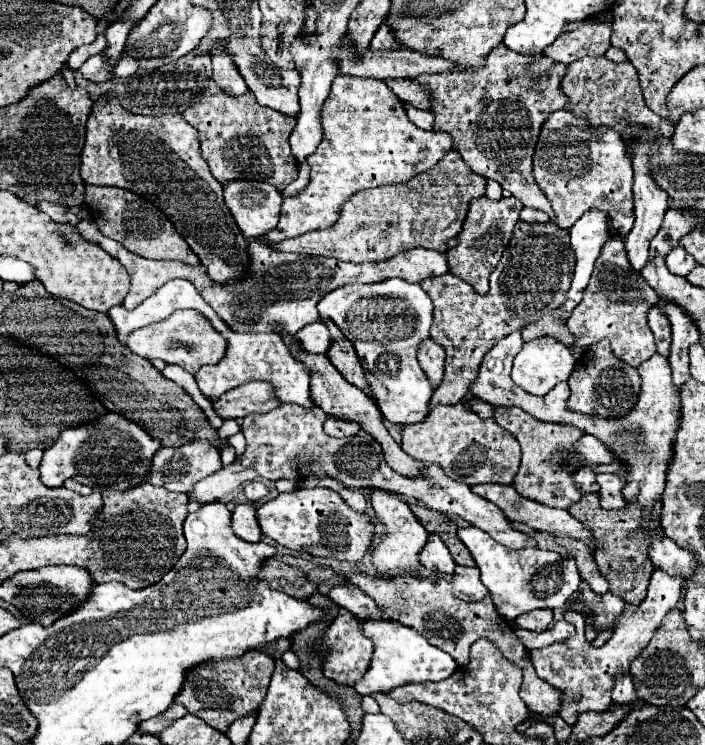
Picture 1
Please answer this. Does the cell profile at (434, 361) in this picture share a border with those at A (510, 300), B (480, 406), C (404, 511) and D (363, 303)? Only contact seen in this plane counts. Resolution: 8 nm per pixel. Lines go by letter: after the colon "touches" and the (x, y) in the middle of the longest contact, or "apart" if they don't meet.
A: touches (444, 360)
B: apart
C: apart
D: touches (419, 363)

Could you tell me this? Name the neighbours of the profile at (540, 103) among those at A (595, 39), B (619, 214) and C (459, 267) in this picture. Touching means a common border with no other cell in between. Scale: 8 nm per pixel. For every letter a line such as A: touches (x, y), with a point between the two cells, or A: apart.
A: touches (561, 62)
B: touches (532, 164)
C: touches (518, 199)

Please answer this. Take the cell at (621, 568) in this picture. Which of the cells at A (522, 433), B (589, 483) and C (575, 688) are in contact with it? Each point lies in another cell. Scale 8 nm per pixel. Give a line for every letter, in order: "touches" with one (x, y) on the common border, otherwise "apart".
A: touches (574, 502)
B: touches (589, 493)
C: touches (646, 592)

